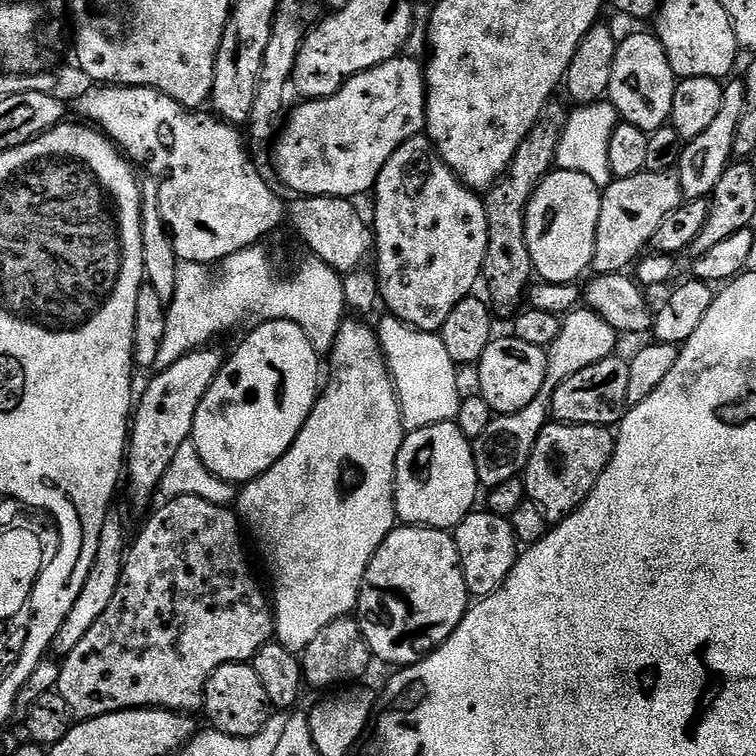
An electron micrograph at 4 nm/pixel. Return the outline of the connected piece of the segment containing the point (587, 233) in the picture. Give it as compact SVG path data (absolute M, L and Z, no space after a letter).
M553 170L536 187L526 214L526 242L535 275L546 284L571 284L592 267L602 190L586 174Z

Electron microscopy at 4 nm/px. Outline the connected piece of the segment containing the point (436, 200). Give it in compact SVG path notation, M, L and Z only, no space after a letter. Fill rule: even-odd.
M427 135L410 138L382 166L374 189L376 209L370 215L370 227L374 233L374 271L380 282L380 299L395 319L423 332L439 333L440 327L450 318L454 306L473 295L472 288L482 280L488 223L483 199L473 189L467 188L446 166Z

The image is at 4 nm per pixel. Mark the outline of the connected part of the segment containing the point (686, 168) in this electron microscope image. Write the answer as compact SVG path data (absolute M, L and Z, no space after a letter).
M729 79L724 84L722 110L718 110L718 118L714 118L714 122L710 122L710 127L702 130L702 134L698 134L698 138L687 141L680 153L678 175L680 177L680 195L684 200L702 200L711 197L714 186L718 186L718 178L722 178L722 174L733 159L732 147L736 141L738 122L743 113L743 79Z

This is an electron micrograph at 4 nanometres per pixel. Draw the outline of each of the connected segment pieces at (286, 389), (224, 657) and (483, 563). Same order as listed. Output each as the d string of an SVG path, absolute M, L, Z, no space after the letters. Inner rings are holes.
M266 320L257 323L257 325L257 328L233 350L232 356L230 352L230 355L225 359L224 365L220 368L220 373L214 377L212 384L206 390L206 394L194 414L194 426L192 427L192 435L190 437L205 466L218 479L227 480L233 486L243 486L248 481L253 480L254 477L260 476L266 470L270 470L270 466L274 466L274 462L278 462L278 458L282 458L282 454L286 454L286 450L290 450L294 438L298 438L306 418L311 414L313 406L316 405L318 393L322 388L322 376L320 380L321 353L316 352L314 346L310 346L310 338L306 338L306 334L302 334L302 330L297 324L289 320Z
M174 496L164 502L164 505L145 522L144 529L137 536L135 533L126 552L118 590L114 590L114 598L110 598L110 606L102 610L102 618L98 618L98 622L90 626L86 638L82 638L82 642L78 642L78 646L74 646L74 650L70 650L70 654L63 657L60 664L60 677L55 691L59 692L62 698L66 698L66 706L70 706L77 721L88 720L92 716L101 716L107 712L120 712L123 708L167 708L170 712L195 713L195 708L196 711L203 709L204 687L210 674L214 674L218 666L251 661L257 650L273 639L274 609L270 603L270 596L265 589L264 592L260 589L260 584L248 565L248 556L244 553L244 540L240 537L240 532L242 533L241 521L231 507L206 502L193 496Z
M473 510L454 530L456 549L460 555L460 565L469 597L483 598L498 591L505 578L514 570L522 548L518 543L511 519L507 516L495 516L487 510Z

